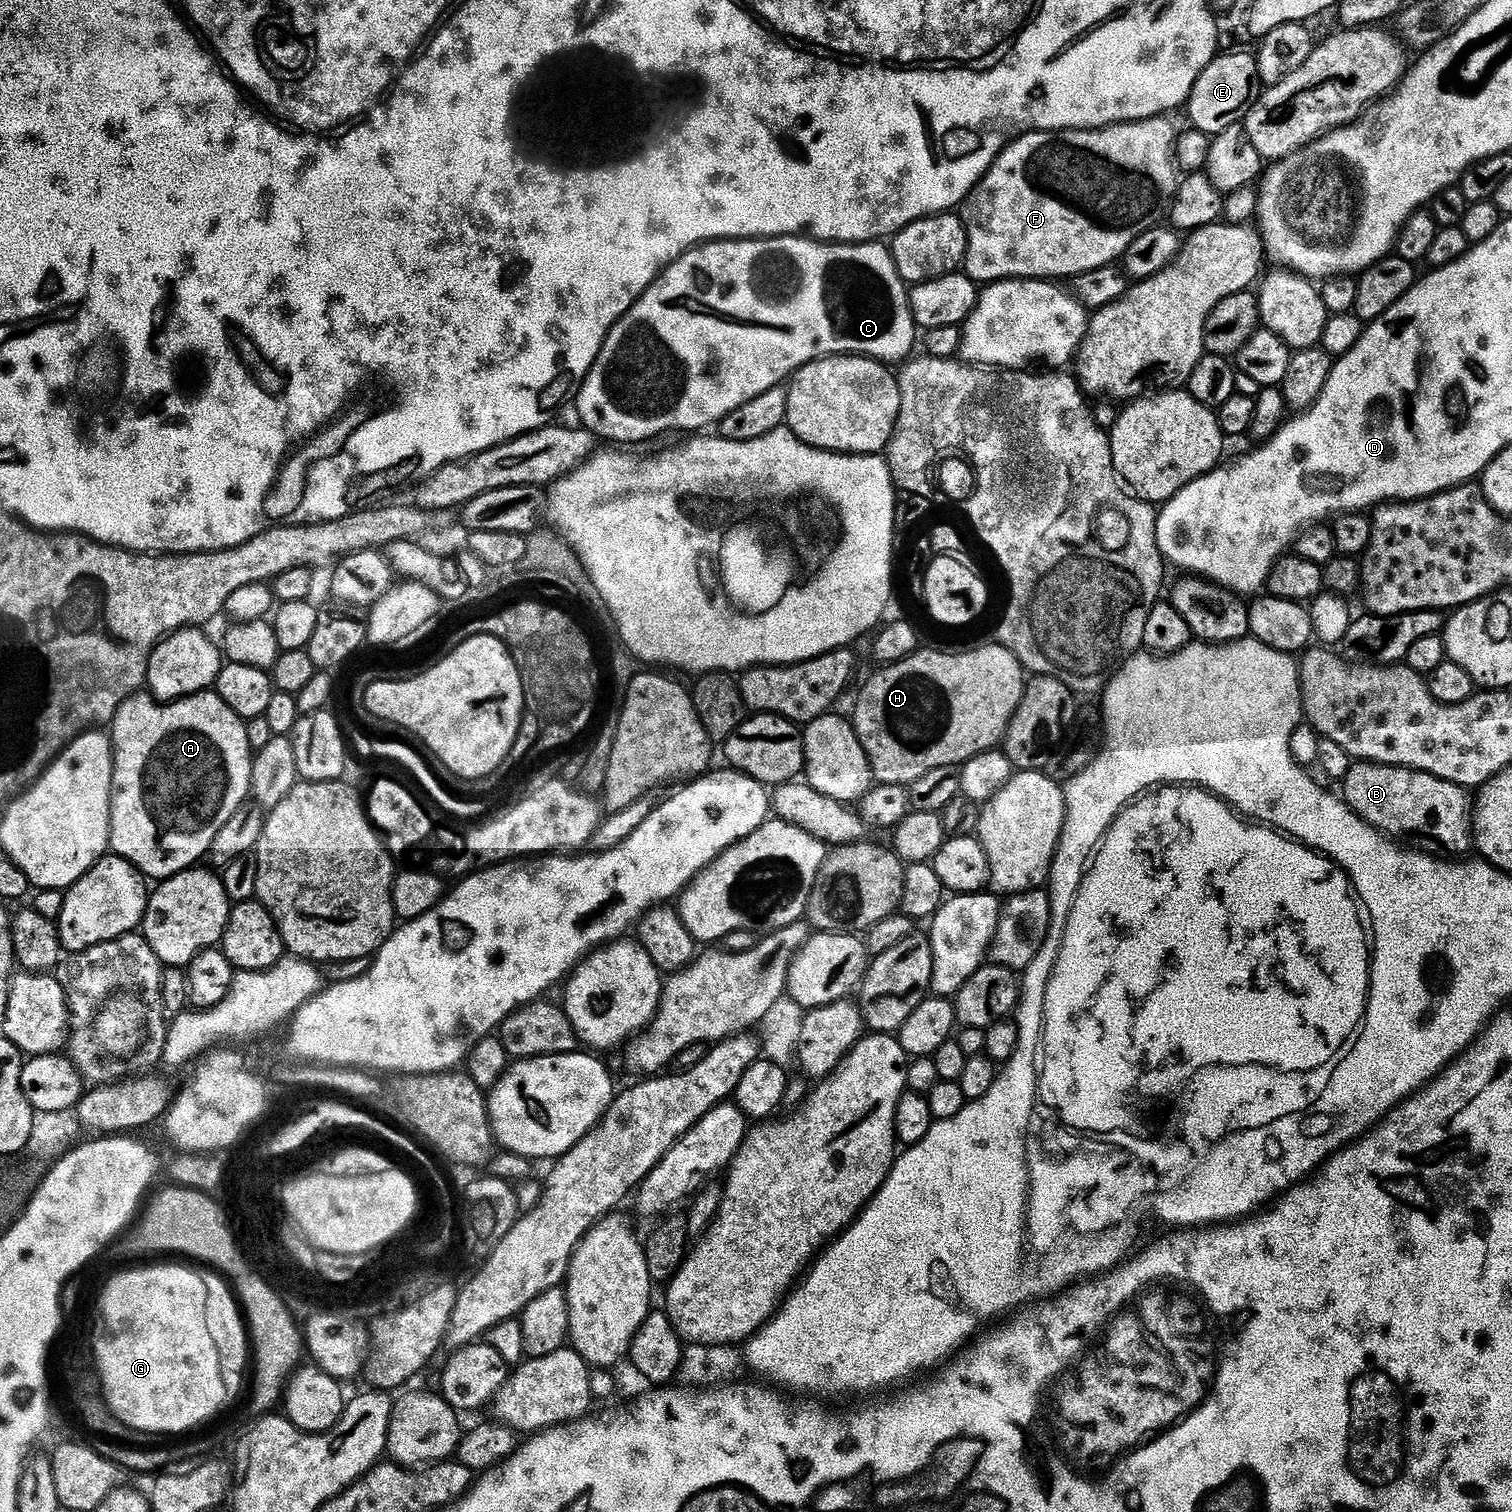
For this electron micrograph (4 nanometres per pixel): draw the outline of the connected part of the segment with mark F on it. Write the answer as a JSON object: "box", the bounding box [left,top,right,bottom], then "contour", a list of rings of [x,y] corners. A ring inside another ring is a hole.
{"box":[962,119,1178,286],"contour":[[[1171,119],[1134,120],[1127,124],[1111,124],[1109,128],[1090,128],[1070,132],[1026,132],[1022,136],[1017,136],[1001,152],[987,174],[980,179],[979,184],[964,199],[962,219],[968,235],[968,252],[964,256],[962,268],[966,275],[980,286],[994,284],[997,280],[1060,282],[1063,276],[1069,276],[1069,278],[1085,276],[1088,272],[1115,265],[1134,241],[1142,238],[1142,234],[1157,227],[1163,221],[1160,220],[1163,216],[1165,219],[1172,201],[1176,199],[1178,191],[1176,138],[1178,132],[1177,129],[1172,129],[1172,124],[1168,120]]]}

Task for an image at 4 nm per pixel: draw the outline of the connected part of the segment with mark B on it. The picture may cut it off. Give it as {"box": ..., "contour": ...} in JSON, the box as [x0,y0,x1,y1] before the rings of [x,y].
{"box":[1342,762,1473,852],"contour":[[[1356,762],[1342,781],[1342,788],[1344,803],[1377,830],[1389,828],[1412,836],[1429,836],[1448,852],[1464,852],[1473,847],[1470,796],[1454,782],[1409,768]]]}

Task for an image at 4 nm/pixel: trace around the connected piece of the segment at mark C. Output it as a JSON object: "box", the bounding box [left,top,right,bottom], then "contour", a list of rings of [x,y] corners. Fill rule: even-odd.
{"box":[576,236,918,446],"contour":[[[774,236],[771,238],[729,238],[726,240],[714,240],[711,242],[701,243],[699,246],[689,248],[685,256],[680,256],[674,261],[670,267],[665,268],[661,272],[659,278],[652,283],[649,288],[640,295],[640,301],[633,306],[628,313],[610,330],[610,334],[606,338],[606,342],[602,346],[602,350],[598,354],[598,358],[594,362],[594,366],[589,370],[588,377],[584,379],[583,384],[579,385],[578,393],[580,397],[576,400],[576,408],[580,411],[579,423],[587,428],[593,436],[604,440],[617,440],[617,445],[632,446],[628,444],[640,444],[643,440],[652,440],[655,436],[660,436],[663,432],[688,432],[684,434],[696,434],[701,430],[708,430],[711,426],[719,425],[722,418],[726,418],[726,414],[730,414],[734,410],[738,410],[738,406],[750,403],[754,398],[767,394],[767,392],[777,386],[783,385],[803,364],[809,364],[812,360],[819,360],[821,356],[839,356],[841,354],[851,354],[854,356],[870,356],[874,360],[881,362],[893,362],[892,360],[900,360],[904,362],[913,355],[912,347],[918,344],[918,325],[916,319],[912,317],[912,302],[910,299],[909,285],[898,274],[896,263],[892,257],[891,251],[883,243],[869,242],[866,244],[830,244],[821,242],[811,238],[799,236]]]}

